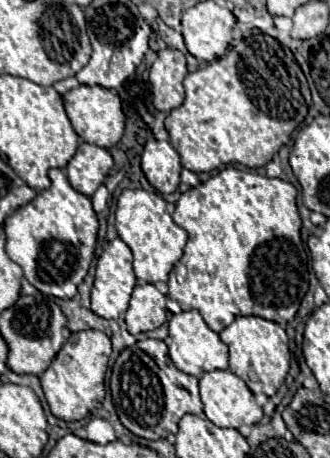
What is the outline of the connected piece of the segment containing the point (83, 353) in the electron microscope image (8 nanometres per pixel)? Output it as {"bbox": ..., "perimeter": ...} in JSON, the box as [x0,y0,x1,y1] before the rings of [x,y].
{"bbox":[39,330,111,420],"perimeter":[[[83,330],[71,334],[55,354],[49,368],[39,376],[53,416],[61,420],[83,420],[105,398],[105,370],[111,356],[111,340],[101,330]]]}

